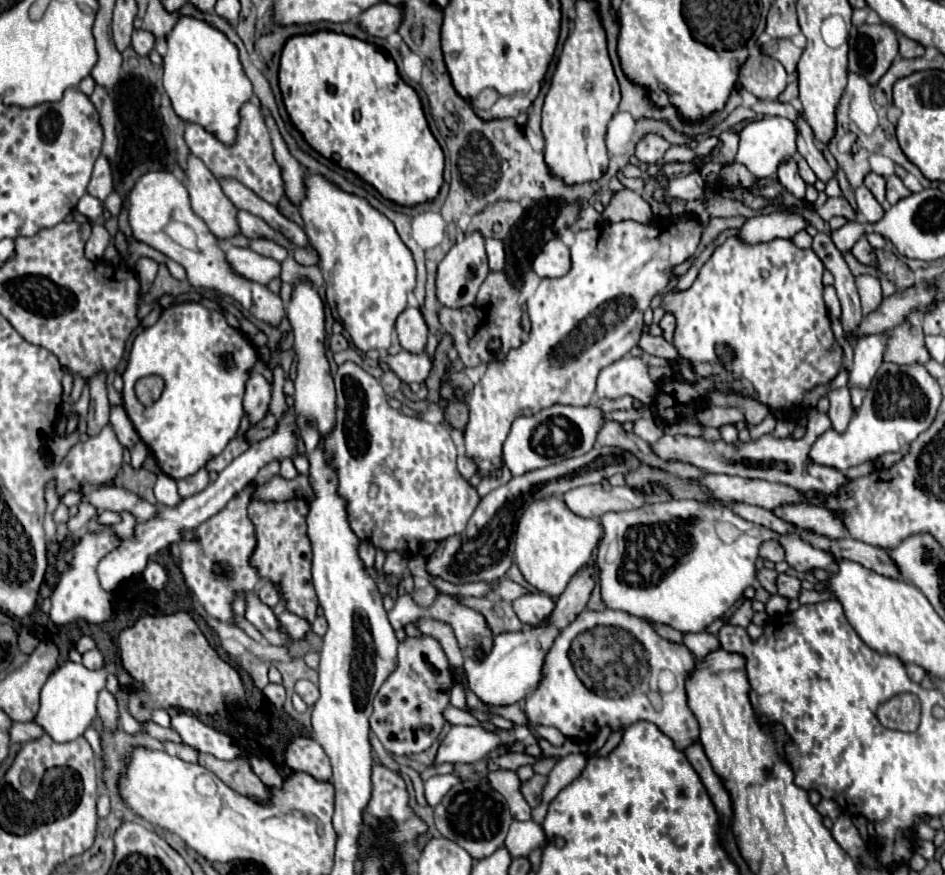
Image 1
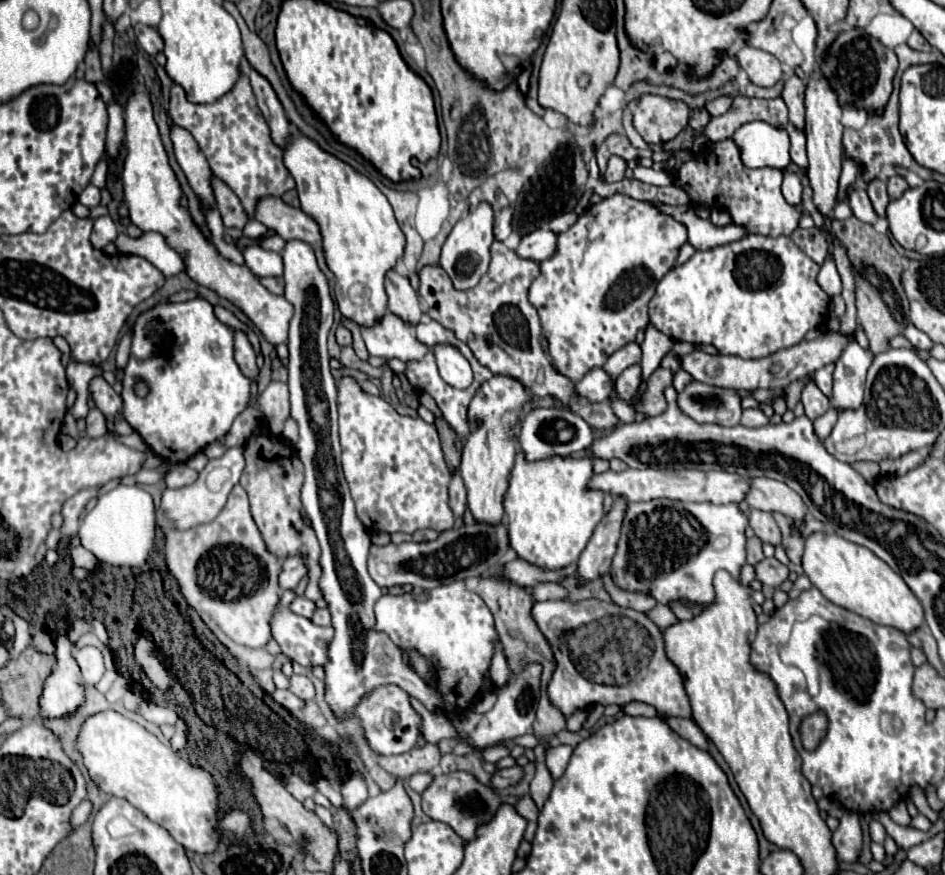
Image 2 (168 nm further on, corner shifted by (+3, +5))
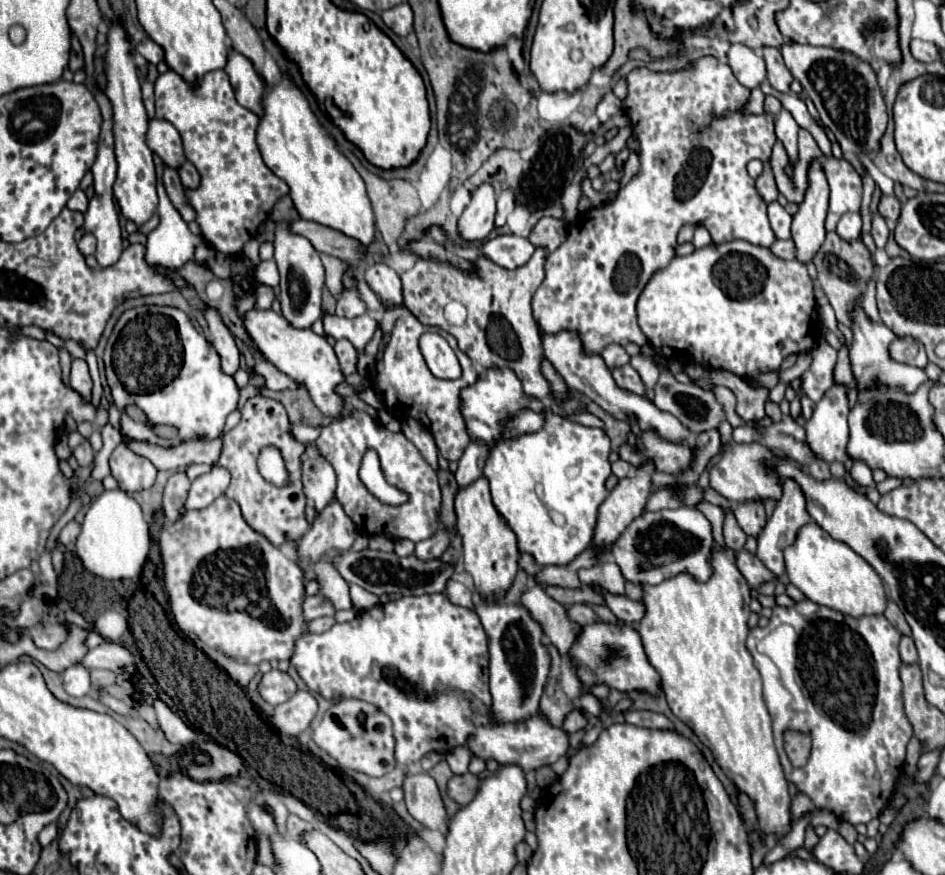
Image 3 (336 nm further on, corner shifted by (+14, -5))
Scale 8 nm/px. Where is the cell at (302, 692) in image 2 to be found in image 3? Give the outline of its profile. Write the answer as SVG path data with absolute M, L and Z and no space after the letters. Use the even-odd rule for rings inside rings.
M272 669L272 671L262 675L262 681L258 685L258 693L262 695L262 699L266 703L280 705L296 693L296 683L288 673Z

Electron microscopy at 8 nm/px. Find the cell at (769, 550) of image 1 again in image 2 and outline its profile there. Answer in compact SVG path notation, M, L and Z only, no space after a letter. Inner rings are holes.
M753 509L749 513L749 525L755 531L755 535L761 539L761 543L771 543L773 547L777 547L781 543L781 531L771 513Z

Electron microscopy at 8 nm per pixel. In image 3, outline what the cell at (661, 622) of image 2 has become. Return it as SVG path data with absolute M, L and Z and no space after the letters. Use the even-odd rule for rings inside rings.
M592 583L592 587L604 595L604 601L606 605L612 609L612 613L622 619L624 623L628 625L636 625L640 623L640 619L644 617L644 605L642 603L636 603L636 601L630 601L628 597L624 595L612 595L608 593L604 587L600 587L598 583Z

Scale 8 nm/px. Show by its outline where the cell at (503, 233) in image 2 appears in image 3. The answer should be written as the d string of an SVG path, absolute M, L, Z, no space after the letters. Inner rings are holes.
M504 189L498 195L498 213L496 213L496 227L502 227L508 219L508 215L514 211L516 207L516 199L514 199L514 191L512 189Z

